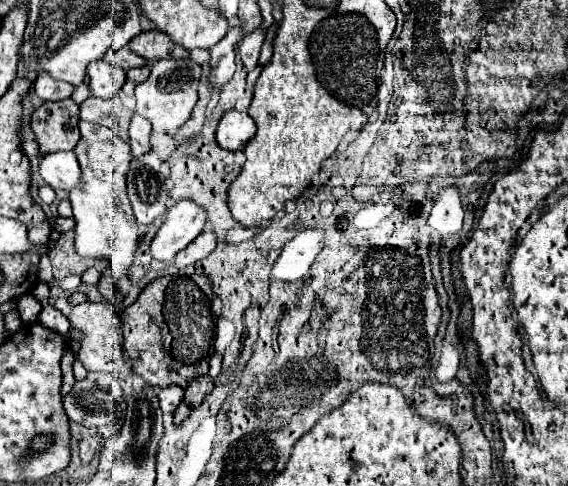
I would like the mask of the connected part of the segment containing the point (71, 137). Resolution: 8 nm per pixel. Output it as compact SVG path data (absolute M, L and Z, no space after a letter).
M71 99L43 103L31 117L41 153L73 151L79 143L79 107Z

